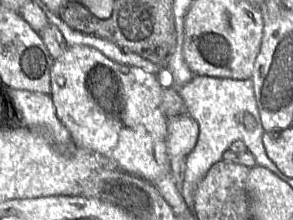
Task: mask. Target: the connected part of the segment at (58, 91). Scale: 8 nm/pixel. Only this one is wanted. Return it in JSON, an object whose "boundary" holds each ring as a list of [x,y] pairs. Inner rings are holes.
{"boundary":[[[69,45],[62,56],[55,59],[51,68],[51,93],[50,96],[54,102],[56,113],[60,121],[69,130],[71,137],[77,149],[88,150],[105,161],[113,161],[118,168],[130,174],[137,175],[145,180],[155,184],[170,174],[171,159],[167,152],[167,124],[168,118],[161,110],[161,97],[163,86],[157,75],[144,71],[143,69],[120,64],[107,56],[96,48],[87,45]]]}

